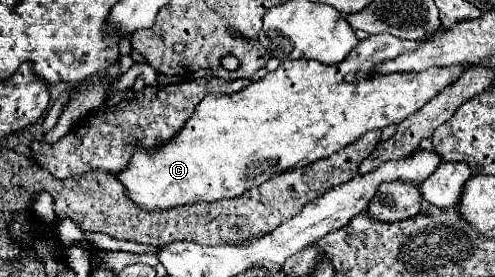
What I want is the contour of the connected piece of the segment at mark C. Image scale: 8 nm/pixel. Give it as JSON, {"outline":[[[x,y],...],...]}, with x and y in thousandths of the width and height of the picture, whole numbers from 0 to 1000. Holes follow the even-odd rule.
{"outline":[[[754,126],[729,148],[697,227],[653,235],[632,220],[572,220],[560,256],[539,264],[531,285],[467,343],[418,343],[366,458],[349,502],[313,545],[277,531],[261,596],[232,625],[248,661],[248,682],[265,733],[289,762],[333,762],[366,740],[390,740],[402,726],[442,726],[455,711],[483,711],[495,690],[523,675],[552,632],[584,610],[616,603],[632,581],[657,574],[697,523],[713,516],[749,466],[774,466],[790,444],[810,444],[830,408],[846,401],[867,357],[887,343],[903,307],[919,300],[931,271],[931,242],[863,249],[855,264],[794,264],[778,278],[745,278],[749,242],[778,213],[794,213],[838,170],[846,148],[814,148],[794,126]],[[701,264],[721,264],[721,300],[697,300]]]}

